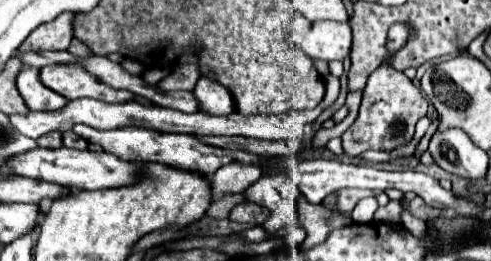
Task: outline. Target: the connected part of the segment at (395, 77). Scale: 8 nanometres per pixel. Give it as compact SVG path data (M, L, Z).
M383 65L369 75L369 81L363 89L363 101L355 123L343 133L343 149L349 157L357 157L363 151L379 149L391 151L397 145L407 143L415 133L415 123L427 113L427 101L421 91L399 71Z

